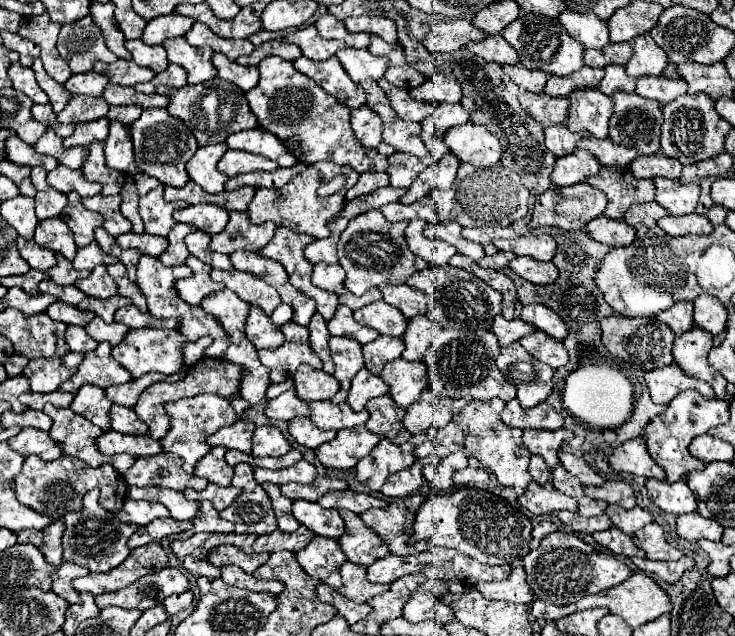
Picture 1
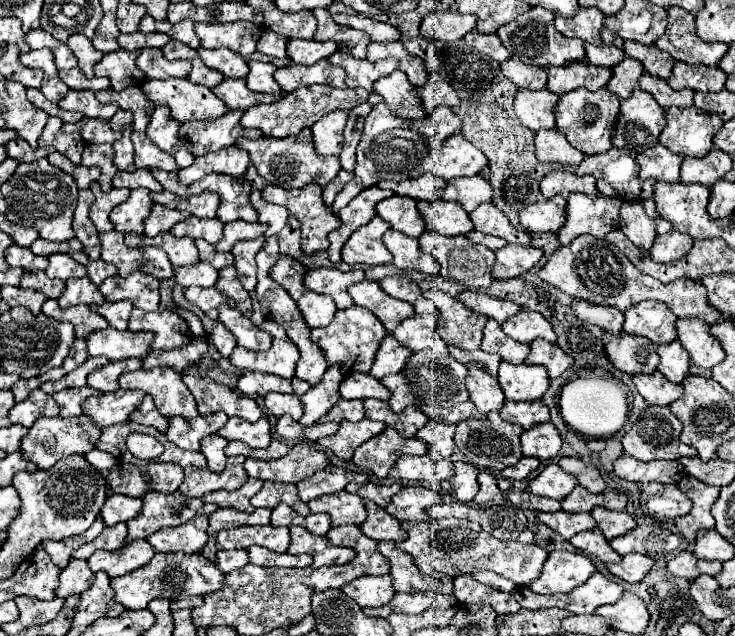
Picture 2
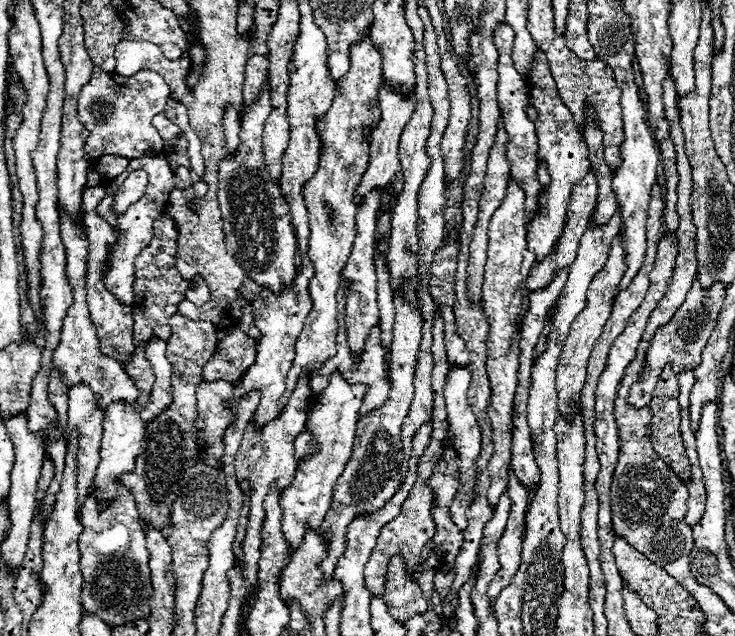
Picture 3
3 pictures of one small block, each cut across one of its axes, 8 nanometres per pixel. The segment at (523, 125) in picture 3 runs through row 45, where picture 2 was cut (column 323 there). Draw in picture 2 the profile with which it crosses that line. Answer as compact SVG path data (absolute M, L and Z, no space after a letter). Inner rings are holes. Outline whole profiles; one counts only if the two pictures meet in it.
M346 490L320 496L312 500L310 504L312 512L326 512L332 516L332 526L342 524L356 524L360 526L366 520L366 508L364 500L356 494L348 494Z

